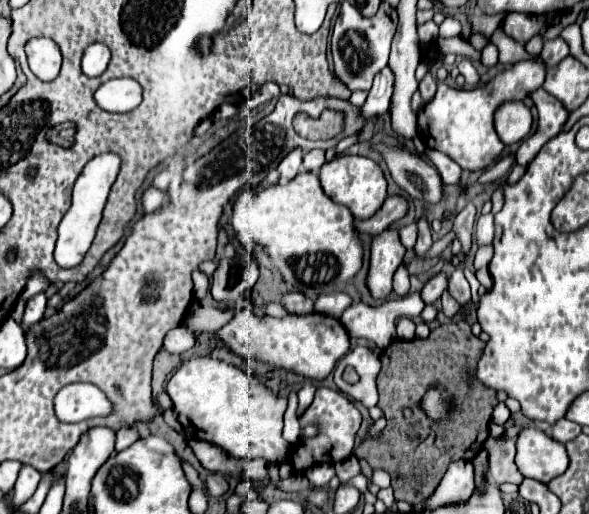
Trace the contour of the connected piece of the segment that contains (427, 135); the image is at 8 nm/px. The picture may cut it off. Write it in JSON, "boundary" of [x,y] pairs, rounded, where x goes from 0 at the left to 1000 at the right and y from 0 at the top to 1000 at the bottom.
{"boundary":[[[883,117],[869,132],[849,140],[829,167],[812,167],[801,175],[767,171],[754,160],[744,160],[740,187],[710,214],[710,261],[720,280],[733,292],[754,296],[788,331],[808,335],[825,331],[832,319],[846,315],[859,280],[849,272],[839,249],[839,218],[869,195],[890,195],[913,171],[920,171],[927,128],[920,121]]]}

